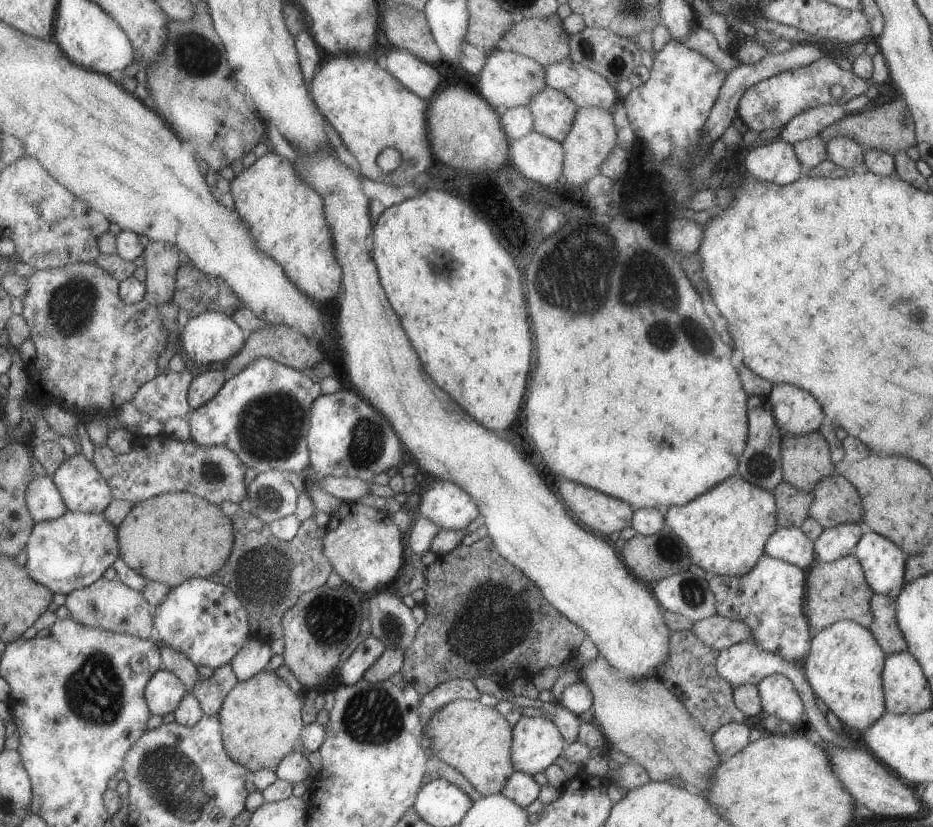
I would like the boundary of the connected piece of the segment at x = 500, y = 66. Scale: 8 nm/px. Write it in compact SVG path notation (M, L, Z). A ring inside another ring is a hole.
M501 46L488 52L486 66L480 71L477 78L476 91L480 93L494 108L499 111L519 107L522 105L528 105L533 96L536 96L539 92L542 92L547 86L545 68L538 64L532 58L518 54L511 48Z

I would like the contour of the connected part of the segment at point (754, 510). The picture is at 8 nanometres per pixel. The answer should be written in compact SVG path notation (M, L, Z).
M739 474L727 478L702 496L681 507L670 507L665 515L665 524L687 544L691 561L703 568L708 575L739 577L750 572L765 553L767 540L779 529L775 496L766 489L746 482Z

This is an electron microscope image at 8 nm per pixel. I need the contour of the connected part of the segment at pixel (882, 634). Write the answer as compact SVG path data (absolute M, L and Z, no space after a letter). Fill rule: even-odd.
M873 593L871 609L874 622L869 629L873 632L882 650L887 655L908 651L908 643L898 626L895 599L882 593Z

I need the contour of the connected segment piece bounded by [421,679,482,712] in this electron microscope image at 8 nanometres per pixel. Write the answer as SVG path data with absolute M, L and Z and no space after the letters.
M470 679L442 680L434 690L421 697L421 704L427 706L432 712L437 711L449 702L458 699L478 700L482 693Z

